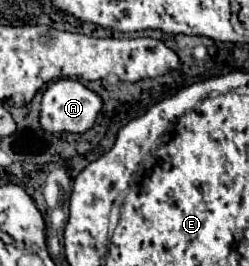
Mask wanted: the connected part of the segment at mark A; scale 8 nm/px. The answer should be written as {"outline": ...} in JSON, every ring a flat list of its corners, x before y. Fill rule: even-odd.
{"outline":[[58,79,48,85,48,89,42,95,42,111,40,111,40,123,44,131,50,133,84,133,94,125,94,119,102,107,100,95,94,91,86,89,80,81,76,79]]}

